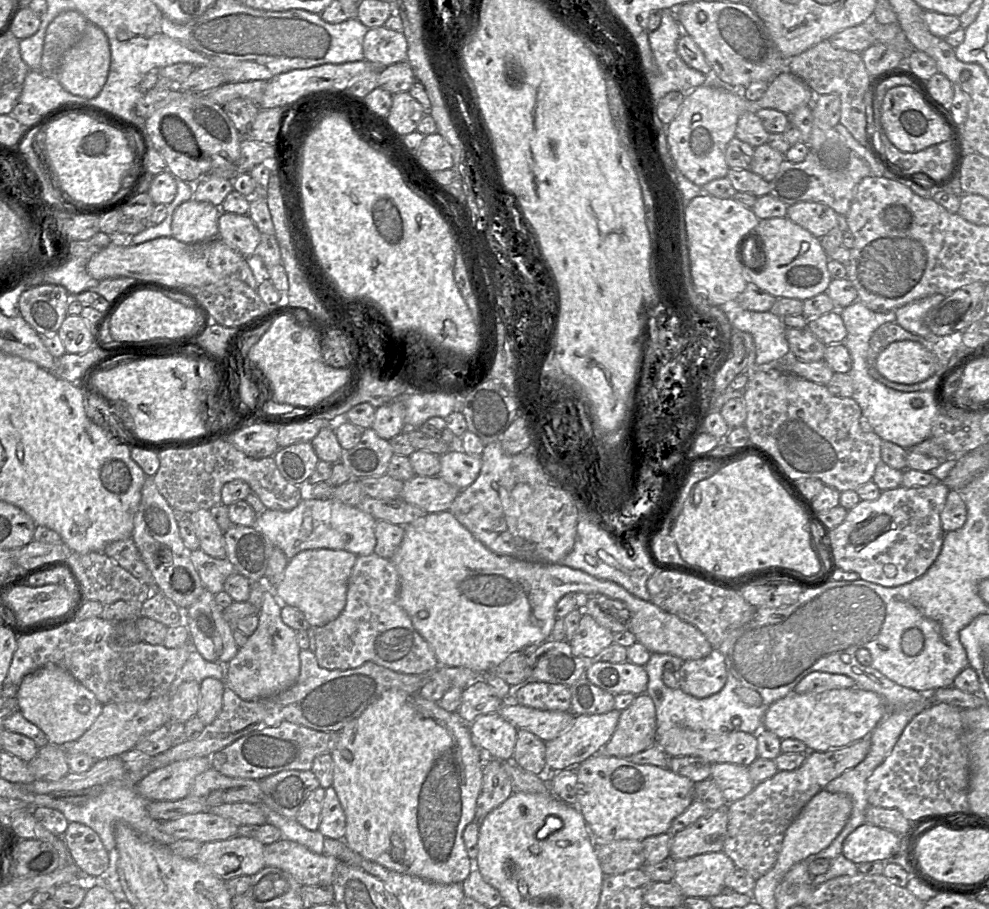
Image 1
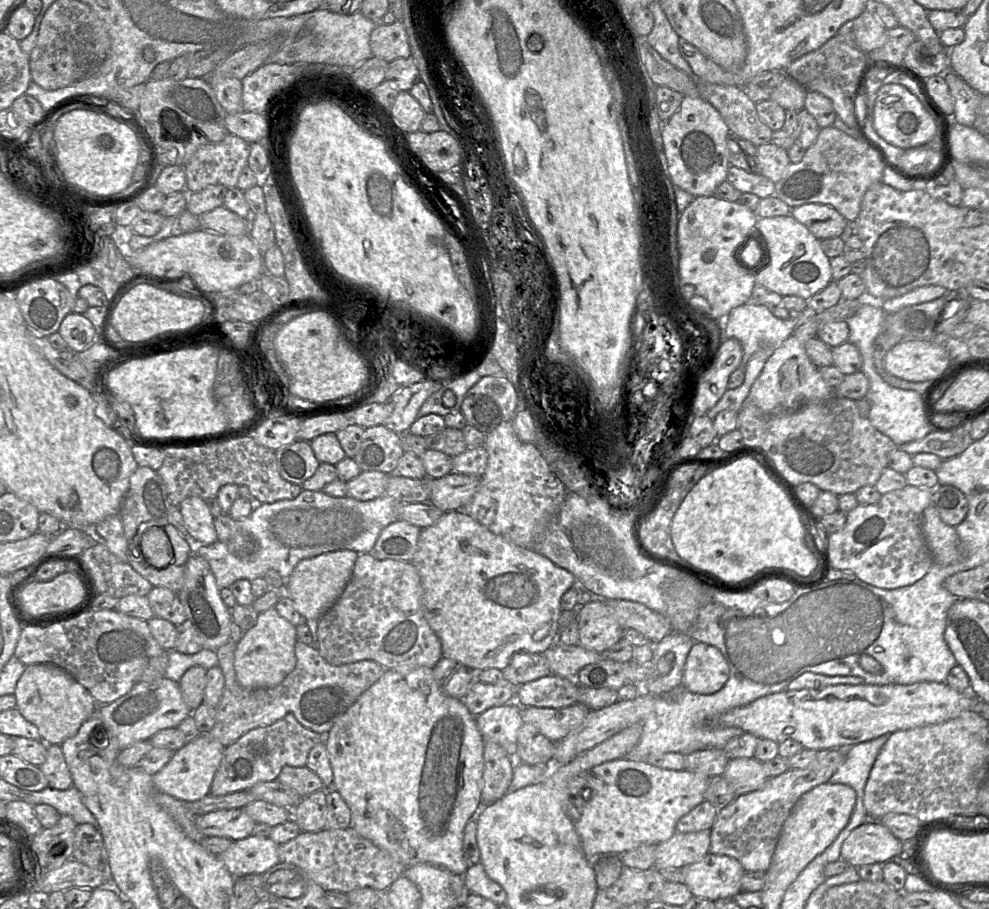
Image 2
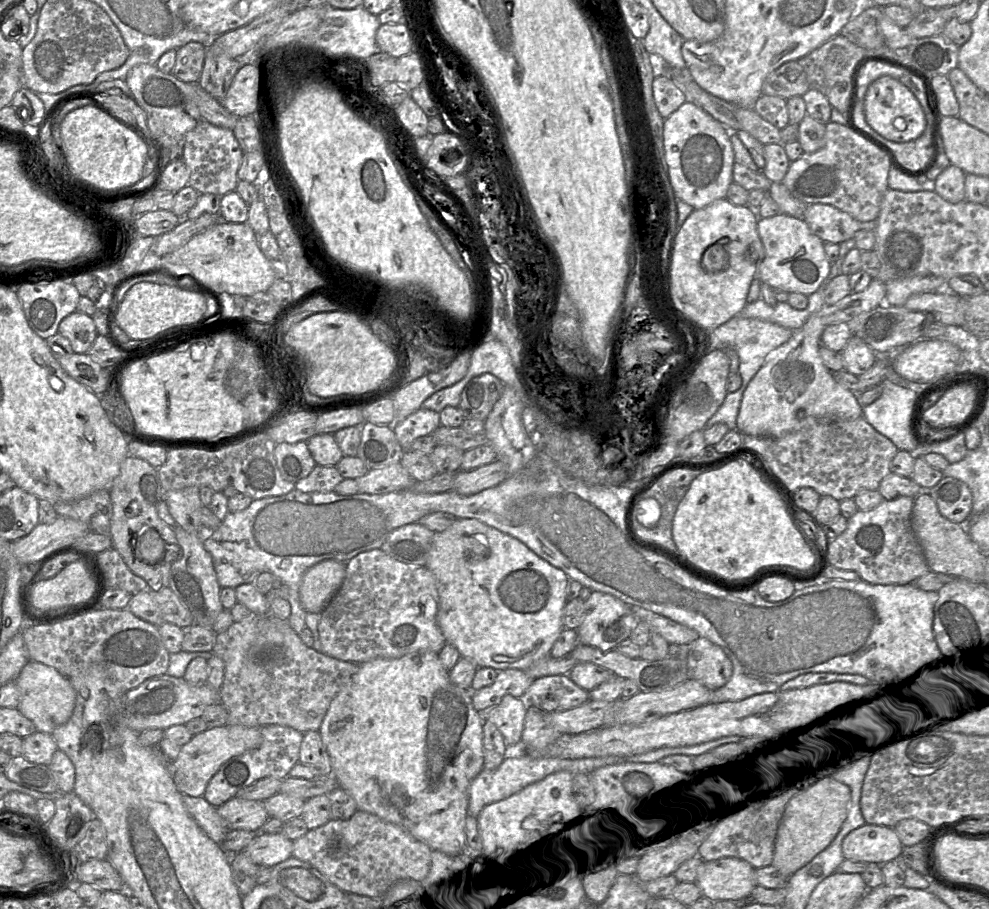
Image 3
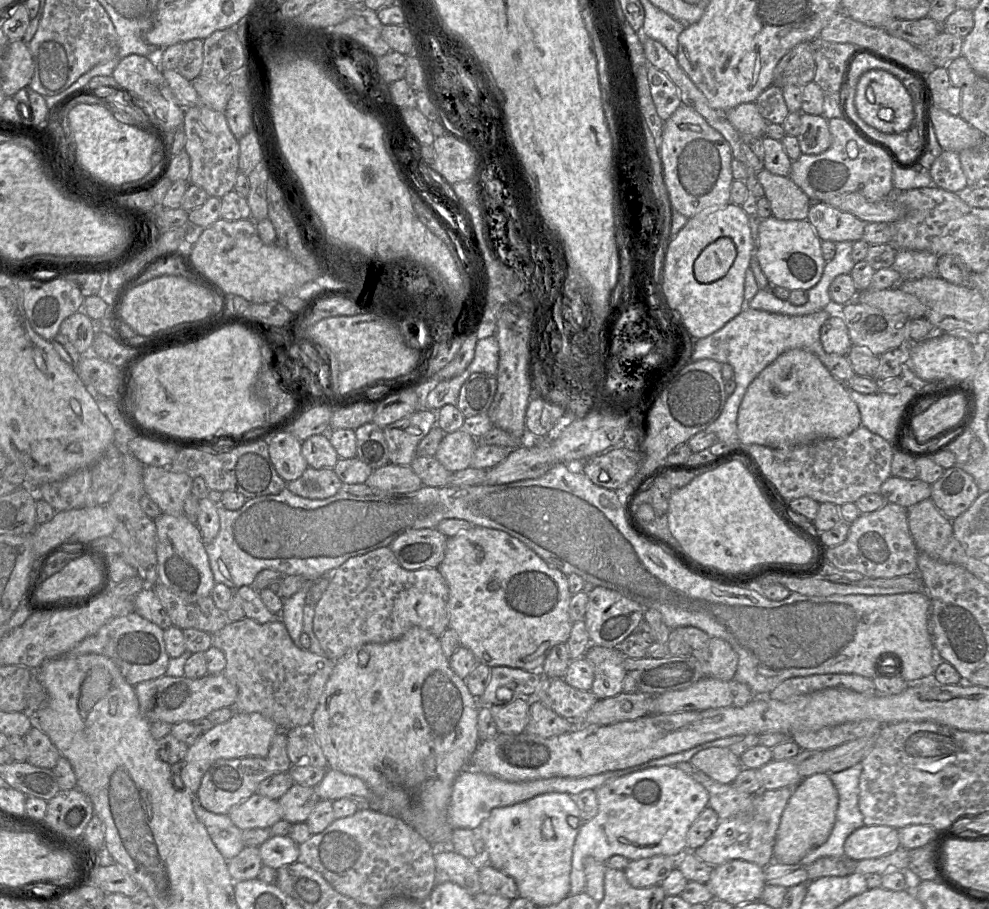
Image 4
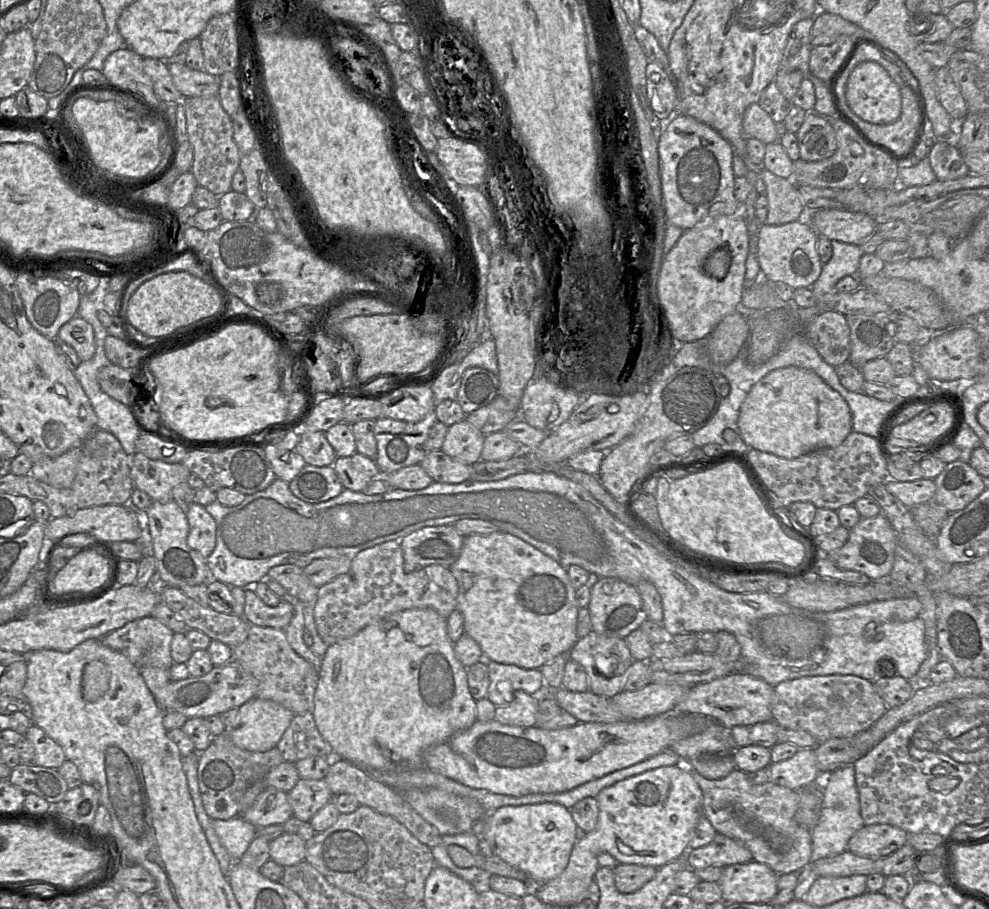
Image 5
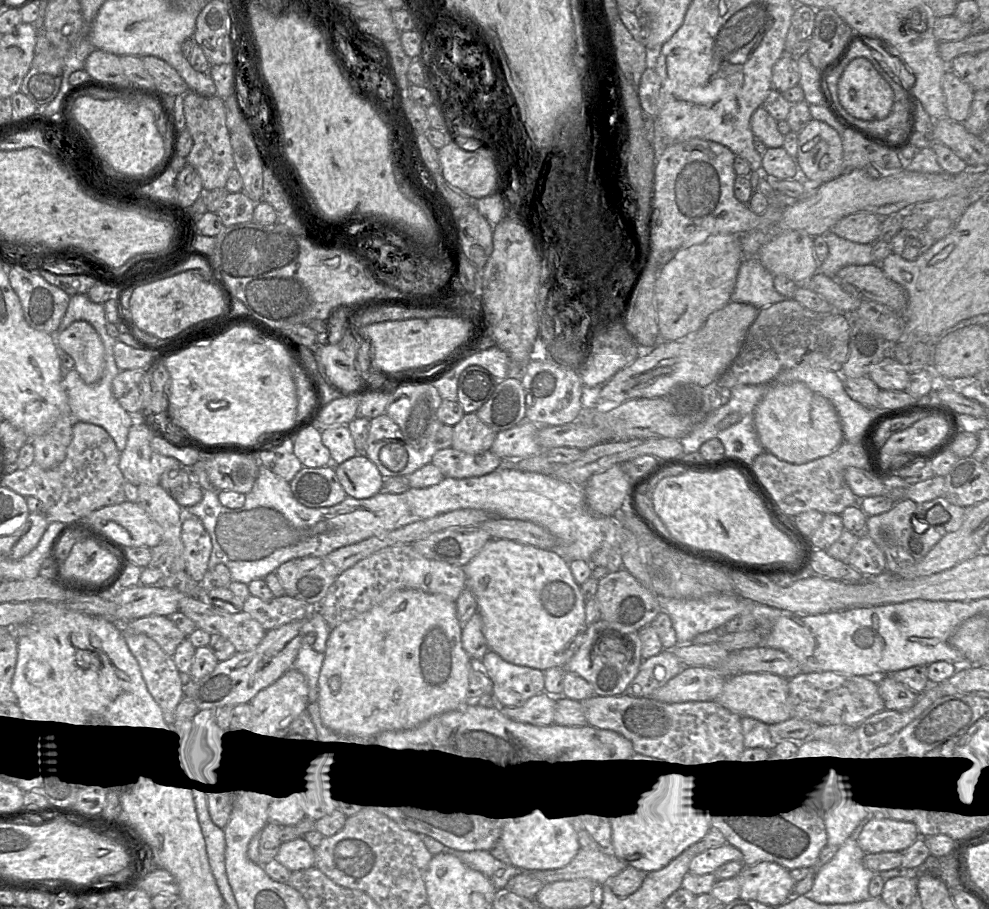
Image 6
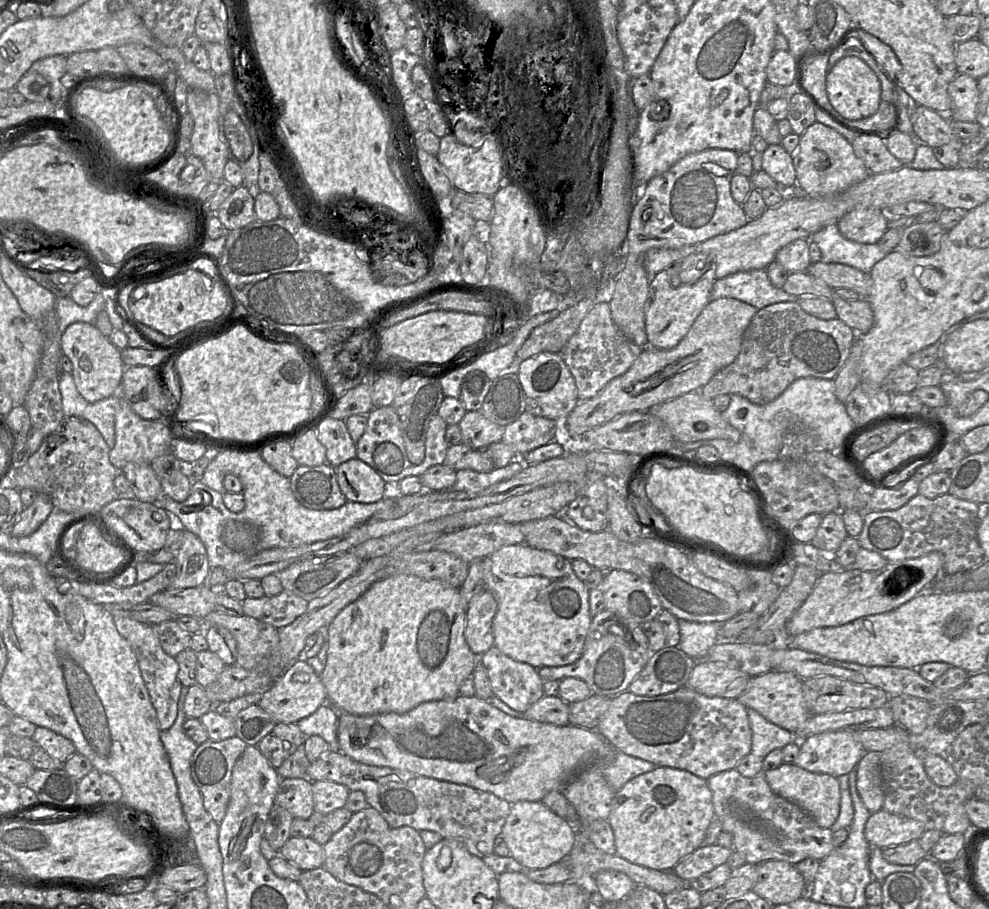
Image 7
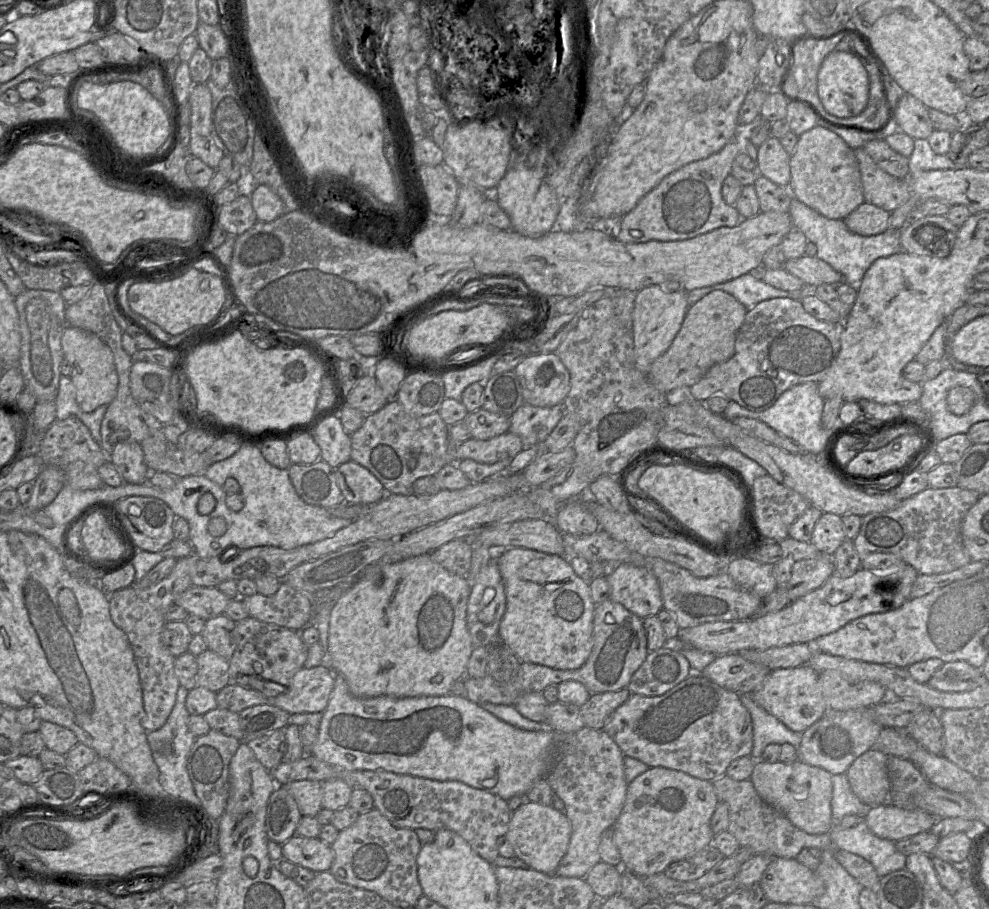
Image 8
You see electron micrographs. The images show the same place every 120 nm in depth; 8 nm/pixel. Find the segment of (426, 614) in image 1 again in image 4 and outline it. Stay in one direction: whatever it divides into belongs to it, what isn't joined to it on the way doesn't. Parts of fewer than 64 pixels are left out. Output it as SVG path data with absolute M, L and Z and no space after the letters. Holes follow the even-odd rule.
M474 526L469 530L461 531L456 536L447 539L444 559L437 569L442 574L449 589L448 628L457 633L461 646L469 649L474 654L478 664L484 664L489 668L506 666L510 668L519 668L525 671L540 672L540 669L552 648L558 644L566 643L569 639L573 623L569 616L569 604L572 595L568 588L567 576L561 571L548 565L533 550L508 533L479 526Z

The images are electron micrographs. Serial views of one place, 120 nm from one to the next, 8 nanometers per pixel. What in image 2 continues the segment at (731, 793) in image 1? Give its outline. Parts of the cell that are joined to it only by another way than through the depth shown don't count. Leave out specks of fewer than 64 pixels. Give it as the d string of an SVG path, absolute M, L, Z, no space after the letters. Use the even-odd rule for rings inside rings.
M754 757L730 759L723 777L736 796L758 790L769 779L762 762Z

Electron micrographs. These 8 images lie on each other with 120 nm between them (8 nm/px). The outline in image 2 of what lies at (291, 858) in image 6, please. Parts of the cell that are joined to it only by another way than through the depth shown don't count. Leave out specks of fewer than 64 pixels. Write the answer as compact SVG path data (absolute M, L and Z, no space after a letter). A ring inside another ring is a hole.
M254 835L233 841L223 853L216 855L234 877L247 874L263 874L280 863L278 845L270 838Z

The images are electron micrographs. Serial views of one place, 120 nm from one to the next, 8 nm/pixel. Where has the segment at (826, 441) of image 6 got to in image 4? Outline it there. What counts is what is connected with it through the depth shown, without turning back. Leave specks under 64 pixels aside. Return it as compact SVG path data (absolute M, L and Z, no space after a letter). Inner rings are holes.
M791 349L779 355L763 369L747 388L738 410L737 433L741 445L758 444L770 448L795 447L823 439L842 438L861 426L861 416L857 404L851 399L845 384L835 379L825 365L813 353L803 349Z

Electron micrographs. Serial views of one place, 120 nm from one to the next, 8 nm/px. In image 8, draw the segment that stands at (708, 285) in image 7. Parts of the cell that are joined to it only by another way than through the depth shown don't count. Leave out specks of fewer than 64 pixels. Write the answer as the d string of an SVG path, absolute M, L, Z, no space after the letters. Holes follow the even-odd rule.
M651 285L637 292L632 314L631 332L635 365L642 373L648 375L653 362L667 351L679 332L689 309L687 293L669 291L659 285Z

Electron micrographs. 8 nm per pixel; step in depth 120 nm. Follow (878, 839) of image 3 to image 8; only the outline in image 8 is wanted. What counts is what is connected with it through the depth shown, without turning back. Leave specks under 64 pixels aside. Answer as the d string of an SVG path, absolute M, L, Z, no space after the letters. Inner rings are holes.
M883 804L872 808L864 820L874 835L897 842L930 831L937 819L923 810L905 810Z

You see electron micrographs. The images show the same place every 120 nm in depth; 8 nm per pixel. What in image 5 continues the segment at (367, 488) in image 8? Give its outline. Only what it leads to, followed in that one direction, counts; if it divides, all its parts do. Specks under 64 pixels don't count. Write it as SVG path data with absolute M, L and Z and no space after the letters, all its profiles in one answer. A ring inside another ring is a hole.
M358 452L348 457L337 457L332 466L344 489L353 492L362 492L373 479L381 475L375 460Z

